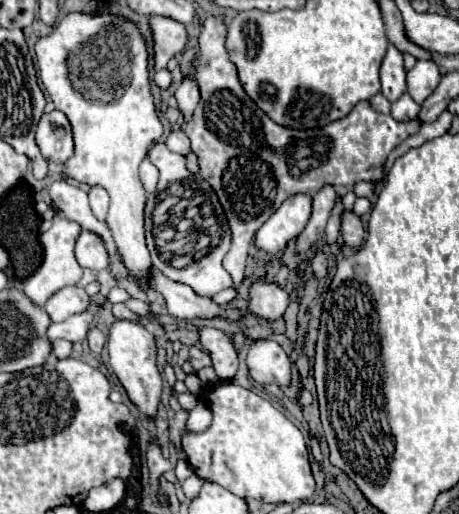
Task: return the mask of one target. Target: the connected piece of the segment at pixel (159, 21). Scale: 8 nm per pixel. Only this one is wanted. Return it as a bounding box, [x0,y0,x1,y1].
[150,16,188,70]

